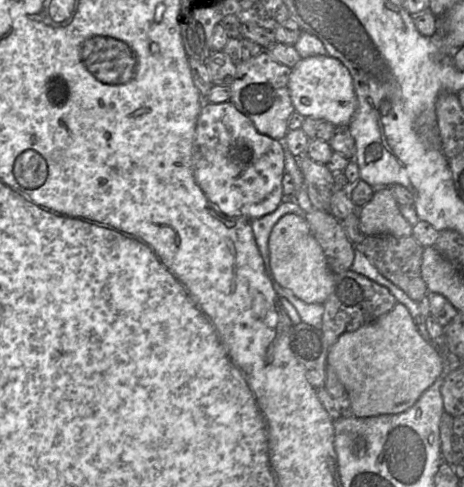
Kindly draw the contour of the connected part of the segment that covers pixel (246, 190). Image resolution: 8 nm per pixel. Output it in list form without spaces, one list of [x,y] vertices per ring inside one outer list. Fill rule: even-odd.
[[[230,101],[204,102],[195,130],[193,168],[202,193],[228,217],[260,218],[275,211],[282,202],[283,141],[259,133],[252,121]]]

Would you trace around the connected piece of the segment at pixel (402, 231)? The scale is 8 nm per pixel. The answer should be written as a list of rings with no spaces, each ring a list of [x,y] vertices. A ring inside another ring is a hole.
[[[389,187],[375,188],[372,199],[357,208],[361,229],[364,234],[391,234],[411,236],[413,226],[403,217]]]

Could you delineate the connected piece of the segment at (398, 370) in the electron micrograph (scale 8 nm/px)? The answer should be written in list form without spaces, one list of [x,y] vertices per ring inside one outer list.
[[[397,302],[377,320],[340,335],[329,348],[327,365],[346,388],[353,416],[363,418],[399,414],[412,407],[441,374],[443,358],[422,338],[407,307]]]

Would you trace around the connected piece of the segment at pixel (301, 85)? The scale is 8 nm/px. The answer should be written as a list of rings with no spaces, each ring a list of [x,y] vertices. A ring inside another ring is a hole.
[[[327,54],[302,58],[291,69],[288,91],[295,111],[305,118],[326,120],[338,127],[348,126],[355,115],[357,98],[351,74],[338,59]]]

